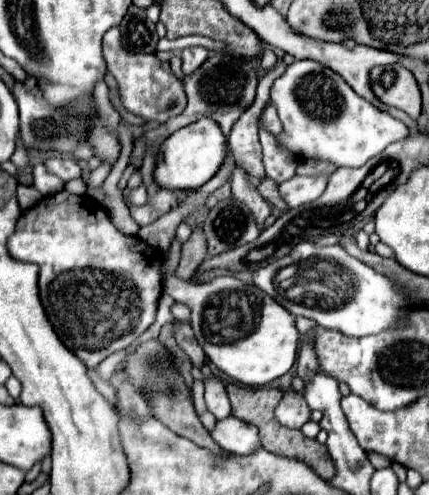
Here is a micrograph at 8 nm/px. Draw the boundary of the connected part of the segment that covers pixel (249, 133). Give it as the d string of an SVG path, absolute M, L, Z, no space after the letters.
M277 62L275 68L259 80L255 102L241 114L241 118L233 124L233 130L229 134L229 144L233 150L235 162L241 162L241 166L247 170L247 174L257 180L265 178L265 168L263 168L263 160L261 160L261 144L257 138L257 126L259 126L259 118L263 114L263 108L269 102L269 88L283 70L285 70L285 64Z

